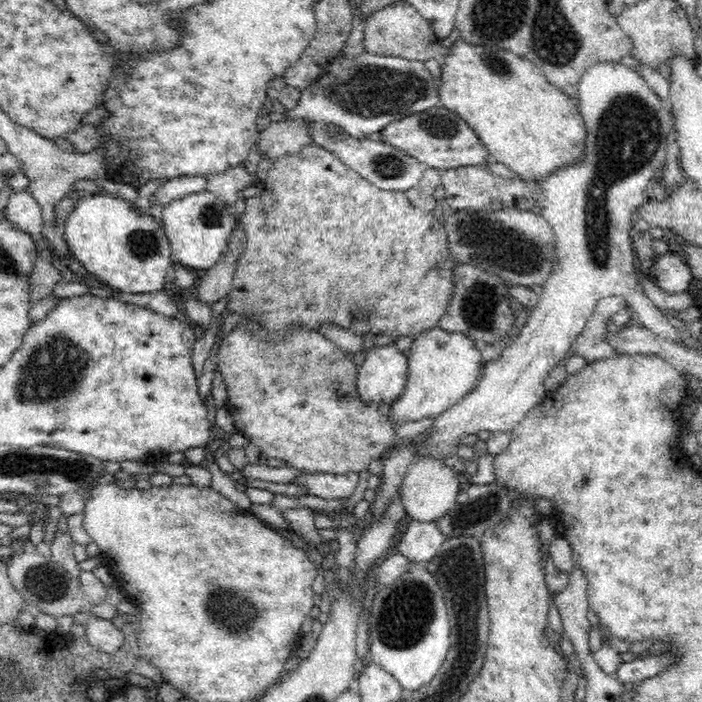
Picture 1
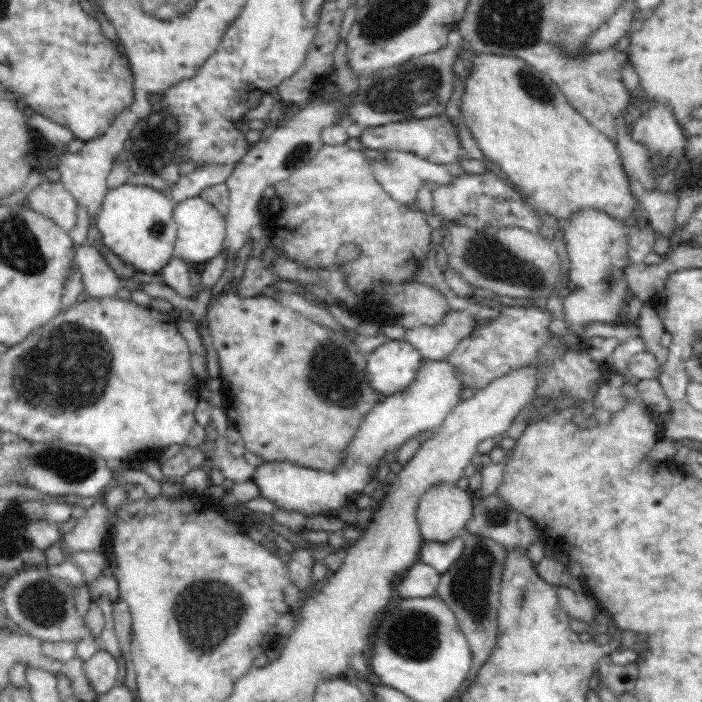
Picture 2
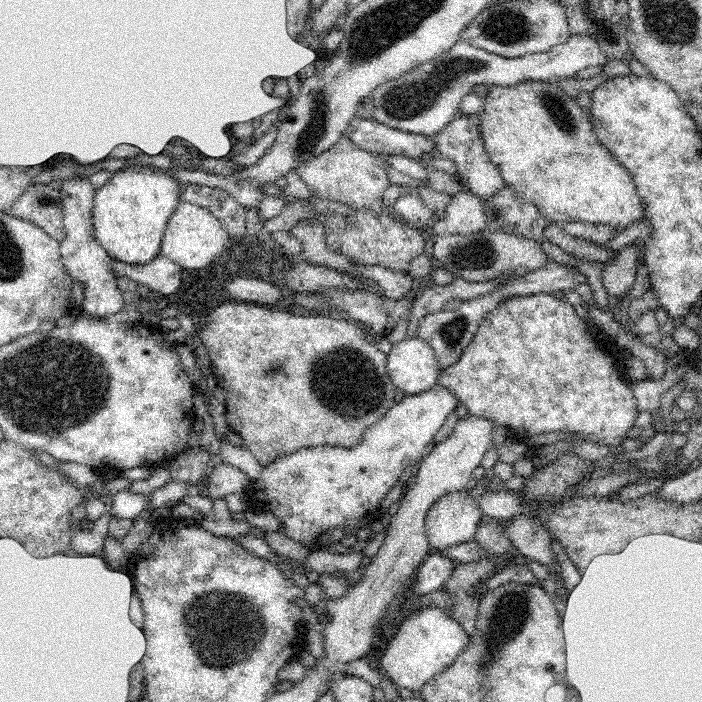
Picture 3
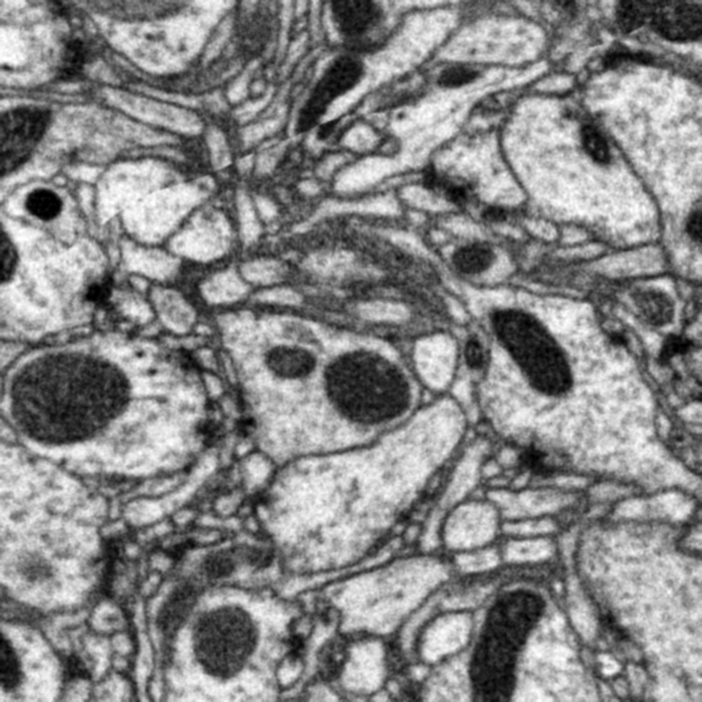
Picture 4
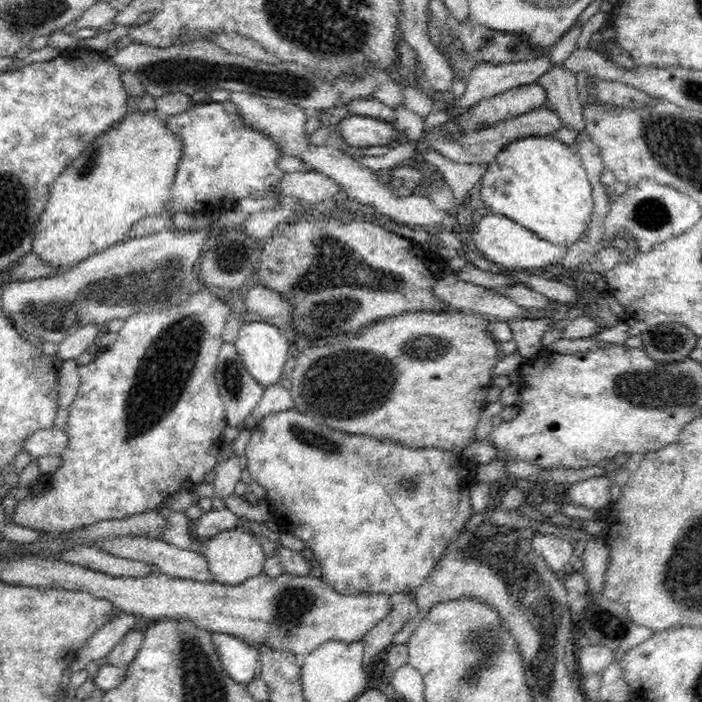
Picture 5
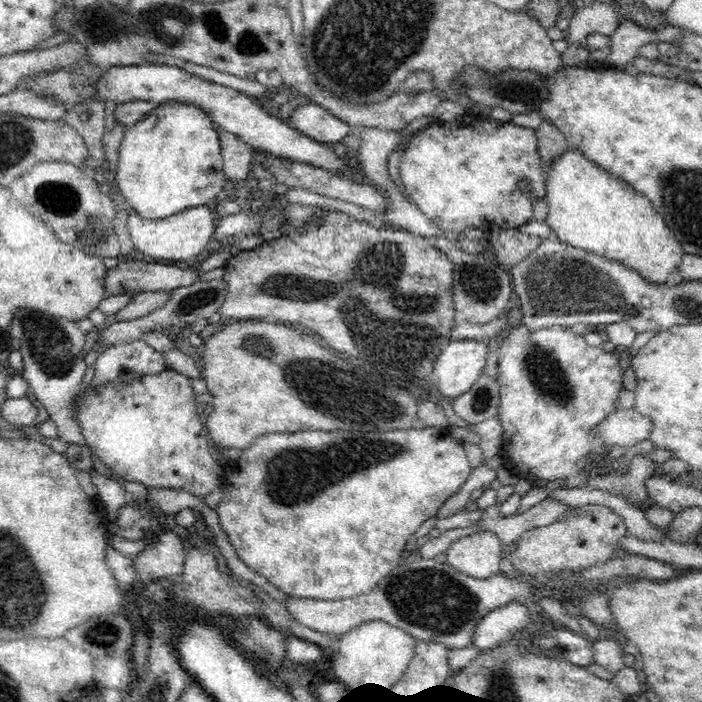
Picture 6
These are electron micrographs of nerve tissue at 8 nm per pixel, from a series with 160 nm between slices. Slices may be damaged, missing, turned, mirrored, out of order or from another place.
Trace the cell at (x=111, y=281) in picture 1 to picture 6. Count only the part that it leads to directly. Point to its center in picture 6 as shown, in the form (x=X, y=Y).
(x=174, y=160)

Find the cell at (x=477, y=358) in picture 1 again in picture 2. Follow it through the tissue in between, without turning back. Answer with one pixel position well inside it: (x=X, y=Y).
(x=291, y=488)

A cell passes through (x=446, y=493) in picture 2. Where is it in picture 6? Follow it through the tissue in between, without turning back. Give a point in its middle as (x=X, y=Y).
(x=476, y=554)

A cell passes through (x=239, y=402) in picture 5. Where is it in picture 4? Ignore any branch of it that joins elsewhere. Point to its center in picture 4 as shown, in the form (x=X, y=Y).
(x=474, y=342)

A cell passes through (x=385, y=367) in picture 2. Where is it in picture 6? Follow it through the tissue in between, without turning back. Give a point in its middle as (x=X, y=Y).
(x=461, y=366)

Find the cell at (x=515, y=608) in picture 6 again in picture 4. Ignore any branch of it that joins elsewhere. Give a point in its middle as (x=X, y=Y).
(x=449, y=633)

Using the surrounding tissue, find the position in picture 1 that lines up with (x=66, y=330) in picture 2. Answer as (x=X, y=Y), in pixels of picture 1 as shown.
(x=54, y=340)

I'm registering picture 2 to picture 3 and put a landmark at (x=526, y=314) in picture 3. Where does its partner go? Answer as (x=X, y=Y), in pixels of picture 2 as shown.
(x=531, y=322)

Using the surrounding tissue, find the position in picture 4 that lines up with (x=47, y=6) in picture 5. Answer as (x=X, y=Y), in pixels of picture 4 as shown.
(x=630, y=16)

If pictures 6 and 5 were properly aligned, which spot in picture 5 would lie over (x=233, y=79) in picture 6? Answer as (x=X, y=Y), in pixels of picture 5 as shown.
(x=475, y=90)

